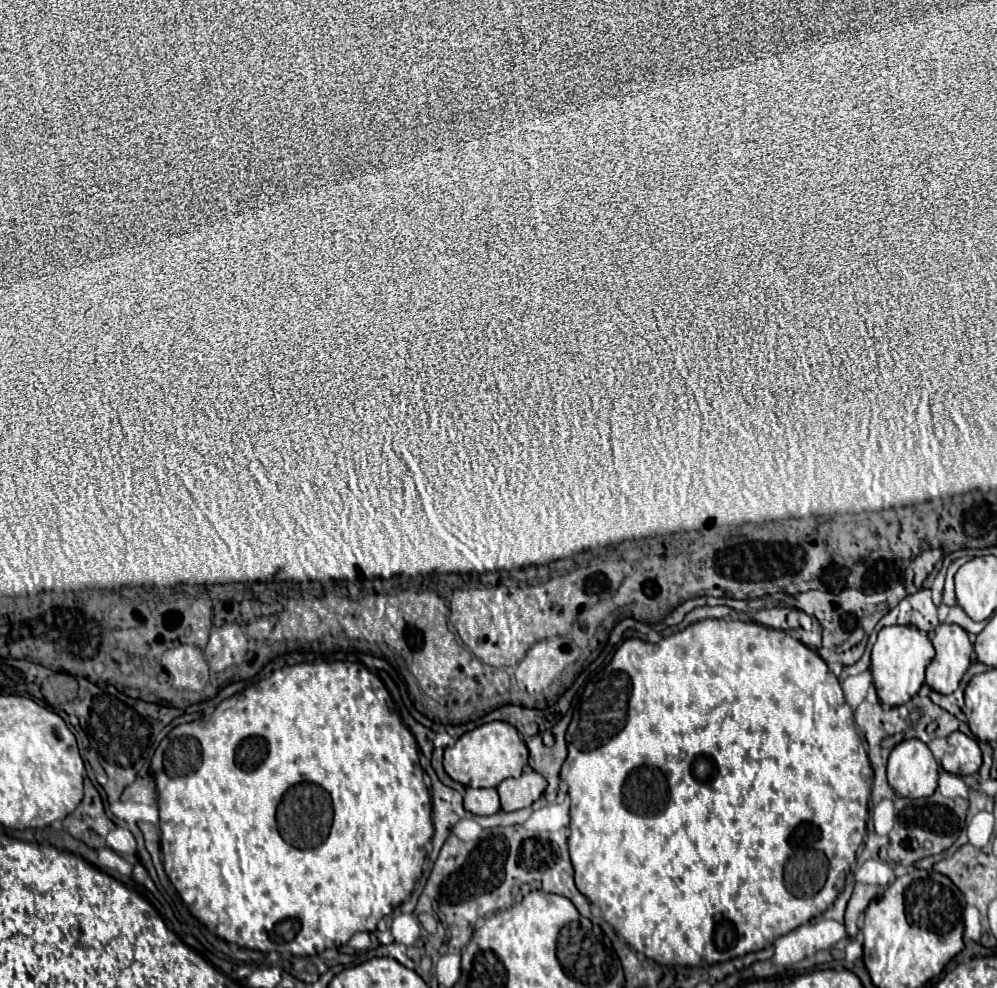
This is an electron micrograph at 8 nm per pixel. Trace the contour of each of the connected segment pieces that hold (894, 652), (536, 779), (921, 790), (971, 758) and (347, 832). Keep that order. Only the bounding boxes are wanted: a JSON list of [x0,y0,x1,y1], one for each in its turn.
[[871,625,935,707],[497,767,547,813],[887,739,939,799],[941,731,981,775],[157,660,434,955]]

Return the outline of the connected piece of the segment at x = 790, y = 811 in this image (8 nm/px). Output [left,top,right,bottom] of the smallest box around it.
[561,619,873,965]

